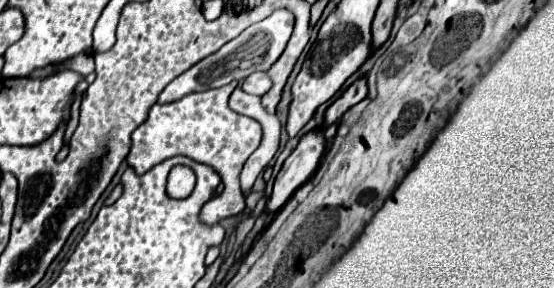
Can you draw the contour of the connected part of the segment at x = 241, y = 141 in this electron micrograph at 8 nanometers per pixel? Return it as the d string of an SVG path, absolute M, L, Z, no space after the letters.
M232 83L202 93L190 93L180 101L168 105L154 105L148 119L132 133L132 149L128 153L128 163L138 175L146 173L156 163L162 163L164 159L170 159L174 155L186 155L194 161L202 161L214 167L220 173L225 189L202 207L199 218L206 225L217 224L224 217L244 211L246 203L238 183L238 175L244 161L254 153L262 139L262 127L258 121L238 115L228 107L230 93Z

